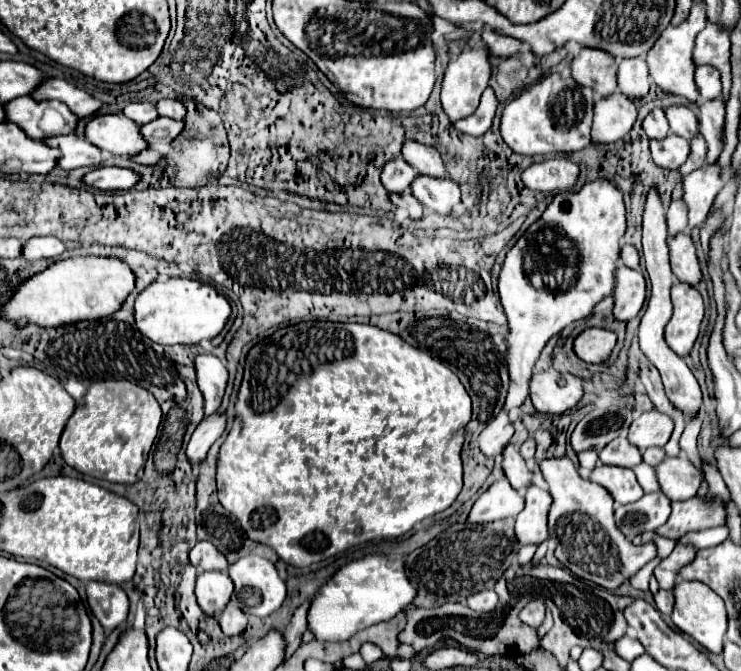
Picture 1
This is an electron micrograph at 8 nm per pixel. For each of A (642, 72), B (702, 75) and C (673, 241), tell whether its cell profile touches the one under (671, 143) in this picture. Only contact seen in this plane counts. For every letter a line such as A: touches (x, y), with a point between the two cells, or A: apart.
A: apart
B: apart
C: apart

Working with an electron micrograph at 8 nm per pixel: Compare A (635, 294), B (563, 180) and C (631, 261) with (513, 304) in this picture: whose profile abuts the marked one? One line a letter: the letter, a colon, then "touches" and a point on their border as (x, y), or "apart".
A: touches (614, 276)
B: touches (562, 190)
C: touches (619, 251)

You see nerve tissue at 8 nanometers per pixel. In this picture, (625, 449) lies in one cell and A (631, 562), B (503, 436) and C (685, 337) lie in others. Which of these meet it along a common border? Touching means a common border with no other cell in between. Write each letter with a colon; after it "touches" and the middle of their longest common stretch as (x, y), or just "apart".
A: apart
B: apart
C: apart

